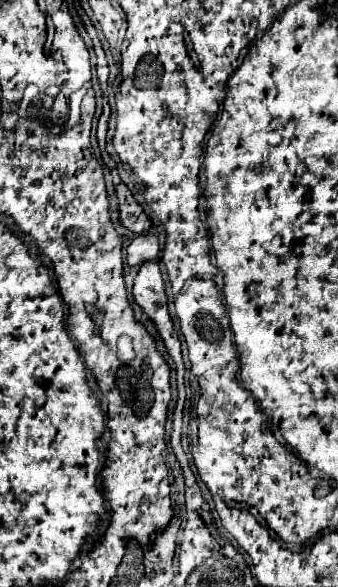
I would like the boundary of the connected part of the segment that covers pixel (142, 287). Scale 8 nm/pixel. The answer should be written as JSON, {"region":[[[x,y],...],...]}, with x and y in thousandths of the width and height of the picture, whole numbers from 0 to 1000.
{"region":[[[450,443],[450,446],[426,446],[426,450],[420,450],[420,457],[414,457],[414,463],[408,463],[402,477],[396,477],[391,504],[396,504],[396,514],[420,525],[420,532],[450,545],[450,552],[456,552],[467,572],[479,576],[479,583],[485,583],[485,589],[491,589],[491,596],[497,596],[497,606],[515,613],[515,624],[521,624],[527,681],[521,685],[521,695],[515,695],[515,716],[509,716],[509,743],[503,743],[503,756],[509,756],[509,767],[515,767],[515,773],[521,773],[521,780],[527,780],[527,787],[533,787],[533,794],[538,794],[538,804],[544,804],[547,847],[553,853],[562,847],[592,838],[592,828],[586,828],[586,821],[580,821],[568,801],[562,801],[559,784],[550,780],[538,760],[533,760],[533,743],[538,743],[538,733],[533,733],[533,729],[538,729],[538,695],[544,695],[550,681],[550,664],[544,656],[550,627],[538,606],[533,606],[533,579],[527,579],[527,569],[521,569],[521,562],[515,562],[515,555],[509,555],[509,545],[503,545],[503,538],[497,538],[491,501],[485,501],[485,477],[479,477],[479,467],[473,467],[473,457],[467,457],[467,446],[462,446],[462,443]]]}

